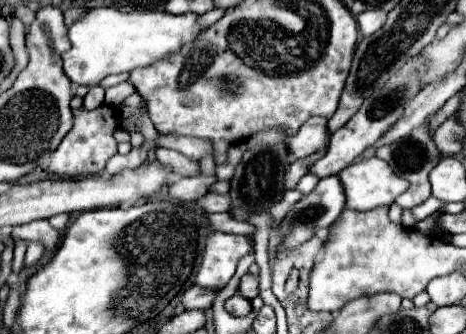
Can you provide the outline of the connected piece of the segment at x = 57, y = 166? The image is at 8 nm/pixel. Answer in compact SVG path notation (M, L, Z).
M105 105L87 111L87 109L73 109L73 127L71 131L63 137L59 143L57 151L51 155L49 171L57 175L59 179L75 179L81 175L95 175L105 169L105 163L109 157L115 155L117 151L117 141L115 141L115 131L119 129L121 119L117 117L105 117Z

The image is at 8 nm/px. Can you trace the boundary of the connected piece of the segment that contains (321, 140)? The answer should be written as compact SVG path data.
M313 117L307 123L301 125L301 131L297 131L297 135L287 139L287 151L291 155L291 159L303 159L311 153L315 153L317 149L325 147L327 143L327 121L321 117Z

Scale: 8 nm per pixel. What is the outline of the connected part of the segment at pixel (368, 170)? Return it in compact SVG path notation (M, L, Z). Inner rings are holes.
M373 157L357 161L343 169L341 183L347 195L347 207L355 211L371 211L391 207L395 199L409 189L409 181L401 179L389 163Z

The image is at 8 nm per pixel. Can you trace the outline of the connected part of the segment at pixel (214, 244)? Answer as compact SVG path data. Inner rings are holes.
M209 233L205 239L205 249L195 277L195 285L213 293L221 291L235 275L239 259L245 257L249 251L251 243L245 239L245 235Z

